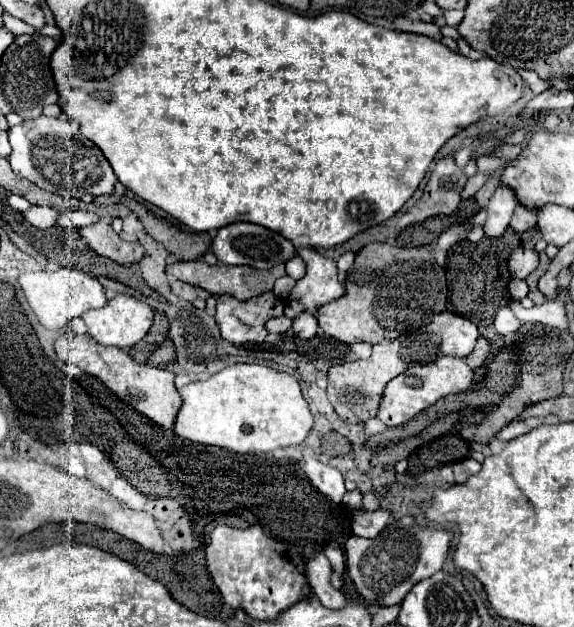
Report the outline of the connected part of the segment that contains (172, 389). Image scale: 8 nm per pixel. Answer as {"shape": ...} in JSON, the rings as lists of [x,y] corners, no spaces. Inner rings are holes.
{"shape":[[[68,331],[68,333],[58,337],[56,353],[62,359],[60,363],[64,365],[62,371],[68,373],[67,377],[72,375],[70,379],[78,379],[82,375],[90,373],[90,375],[102,379],[108,389],[112,389],[128,405],[132,405],[134,409],[144,413],[148,419],[152,419],[160,427],[164,427],[164,429],[172,429],[174,427],[176,415],[178,415],[178,411],[182,407],[182,397],[176,391],[174,373],[172,371],[160,369],[160,367],[152,367],[152,365],[140,365],[124,349],[104,347],[104,345],[96,343],[90,335],[76,335],[74,331]],[[74,375],[78,375],[78,377],[74,377]]]}

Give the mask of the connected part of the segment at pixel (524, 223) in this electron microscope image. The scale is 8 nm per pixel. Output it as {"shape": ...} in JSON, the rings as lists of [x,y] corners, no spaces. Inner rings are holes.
{"shape":[[[518,205],[516,211],[514,211],[514,215],[512,215],[510,227],[512,227],[516,233],[524,233],[524,231],[536,227],[536,219],[538,219],[536,211],[530,211],[530,209]]]}

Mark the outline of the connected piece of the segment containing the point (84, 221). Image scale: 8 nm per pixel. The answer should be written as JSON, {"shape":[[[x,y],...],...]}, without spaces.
{"shape":[[[70,211],[70,213],[66,213],[66,215],[60,217],[58,225],[62,225],[62,227],[88,227],[88,225],[98,223],[98,221],[102,221],[102,217],[96,215],[96,213],[88,213],[88,211]]]}

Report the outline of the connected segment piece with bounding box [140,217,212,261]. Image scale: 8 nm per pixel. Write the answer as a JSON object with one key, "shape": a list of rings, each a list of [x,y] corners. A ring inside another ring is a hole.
{"shape":[[[140,217],[140,221],[144,223],[148,235],[162,243],[166,251],[180,261],[200,259],[210,249],[210,233],[196,233],[192,229],[174,225],[162,217]]]}

